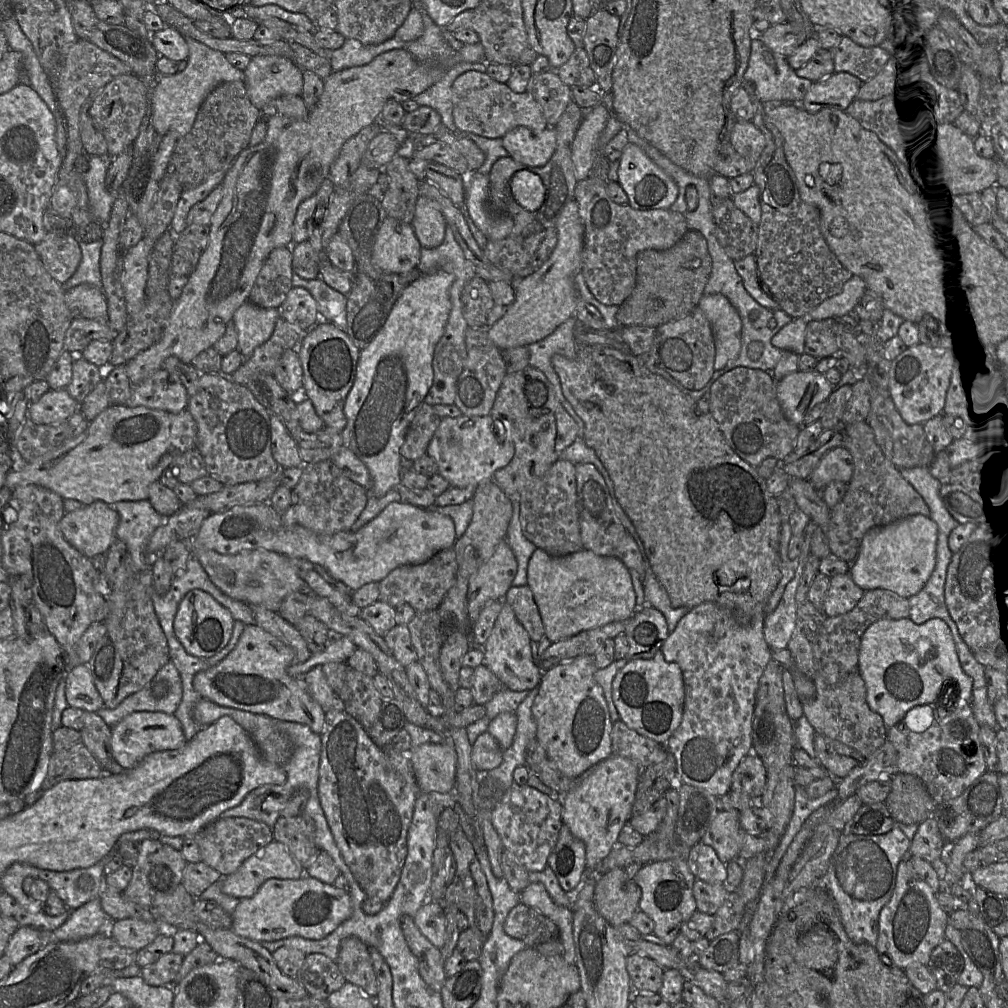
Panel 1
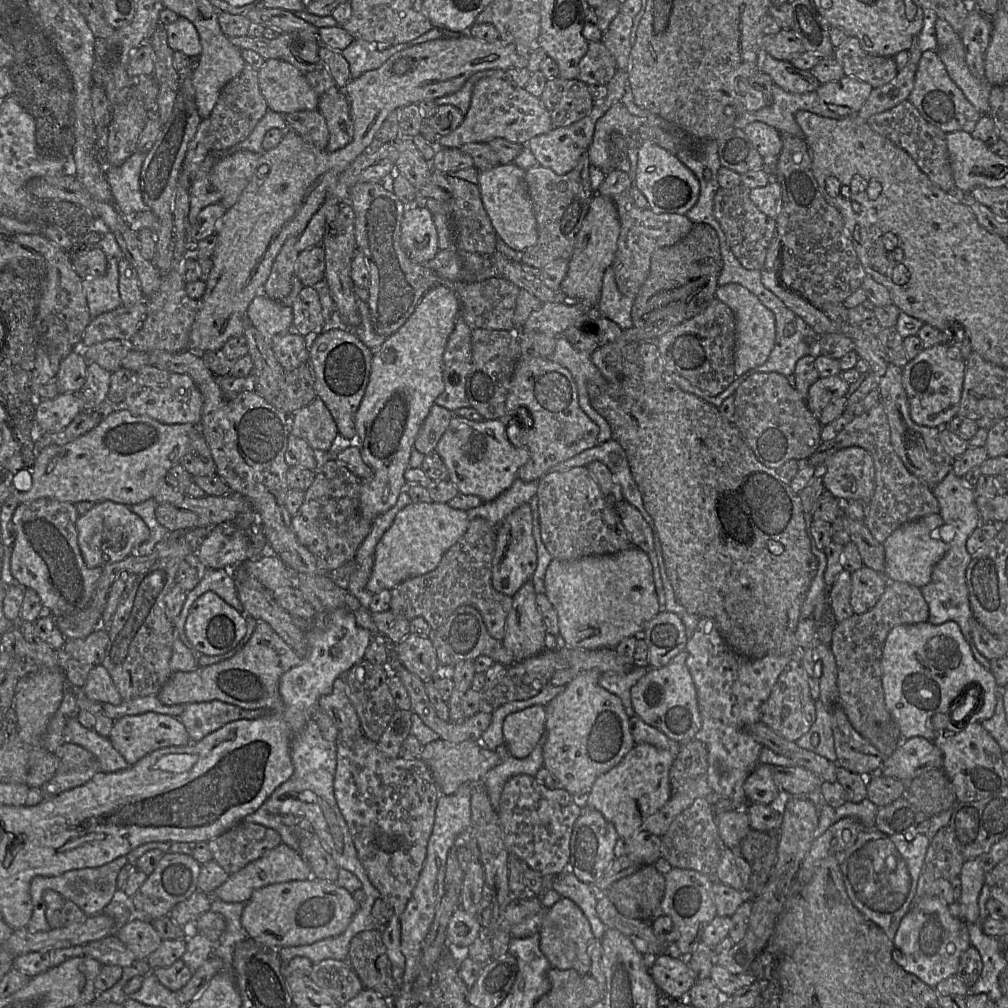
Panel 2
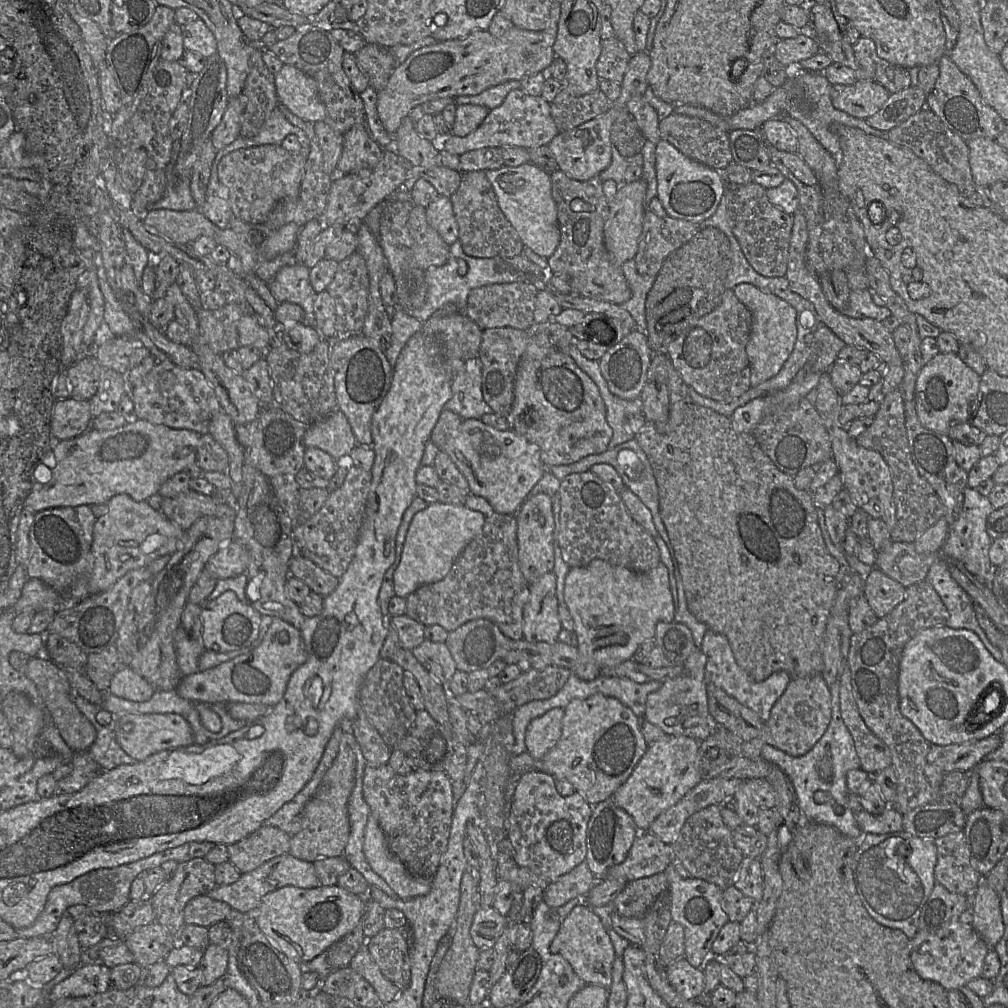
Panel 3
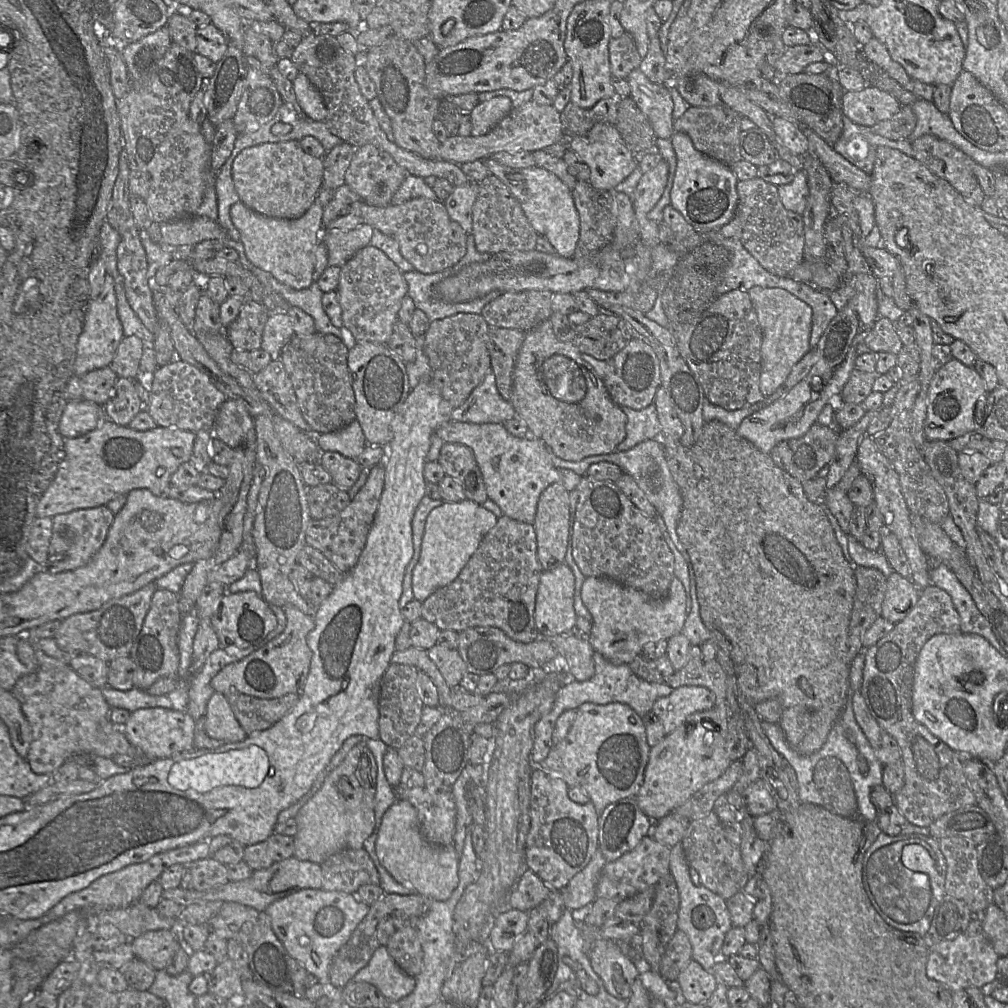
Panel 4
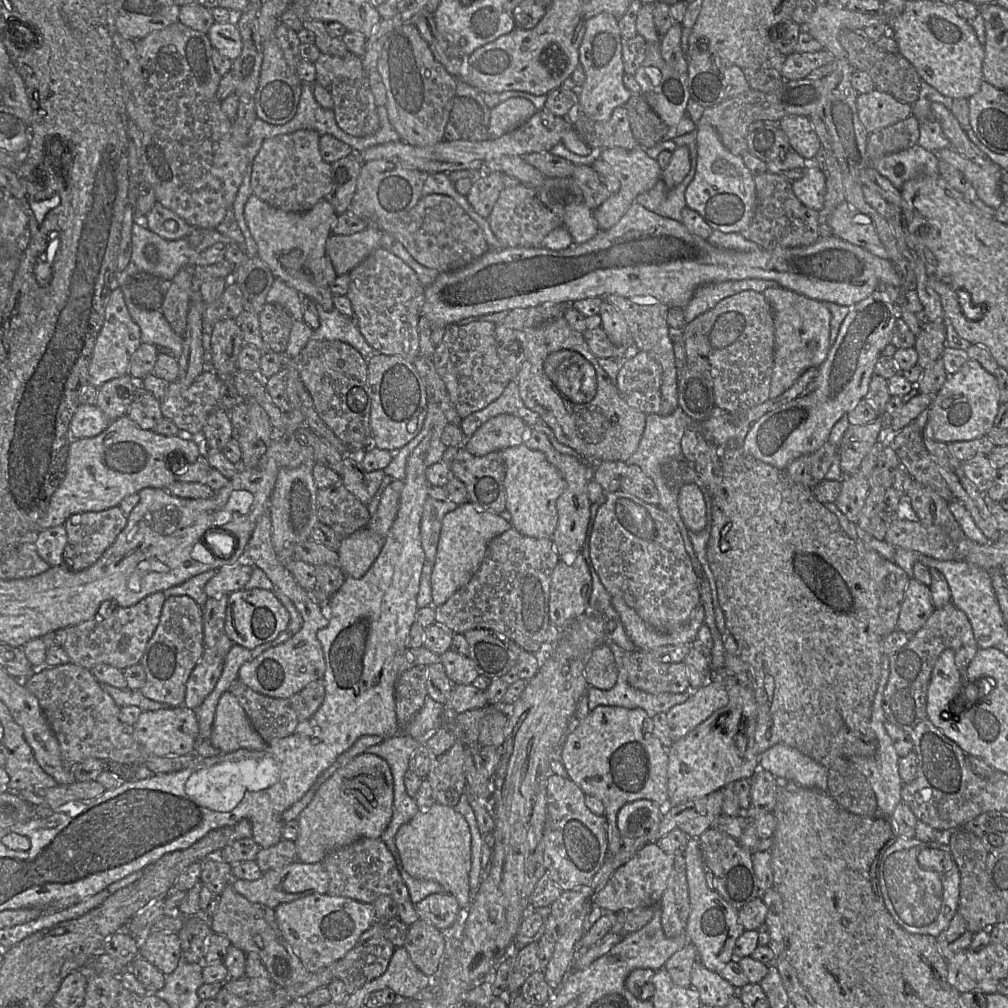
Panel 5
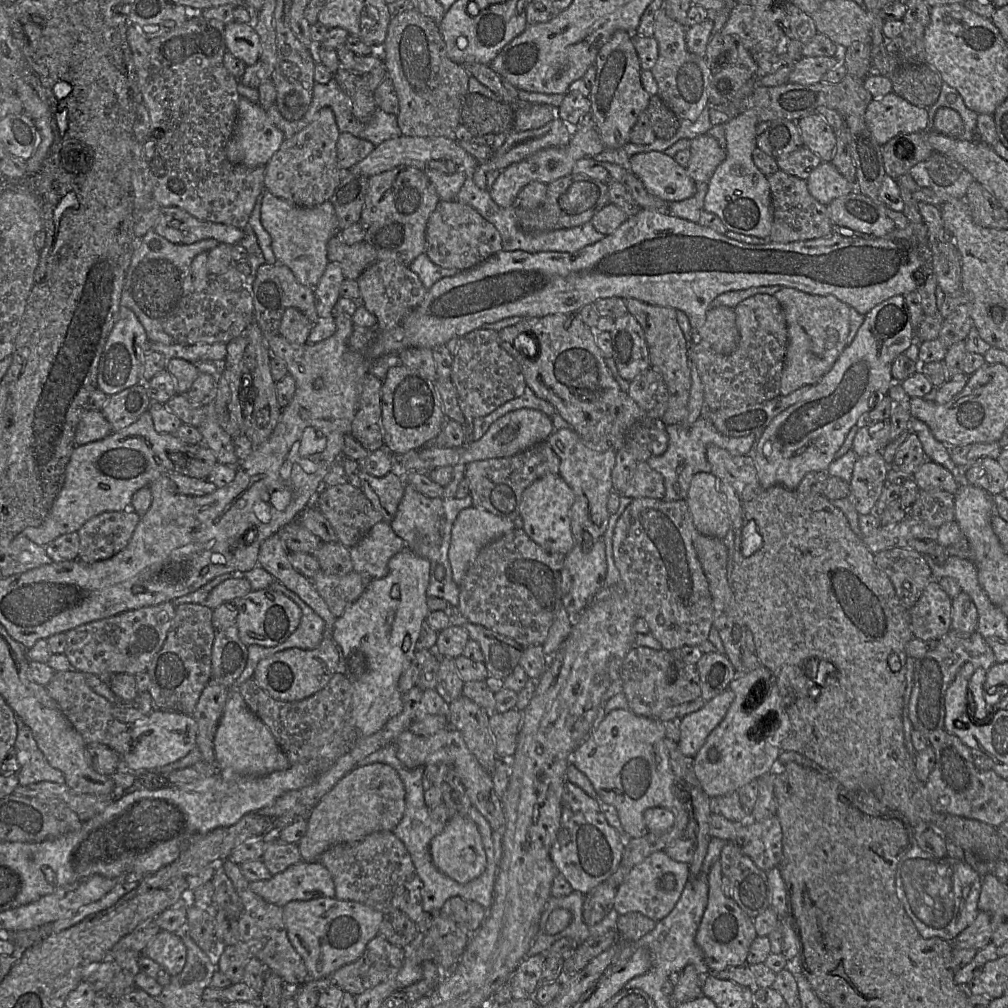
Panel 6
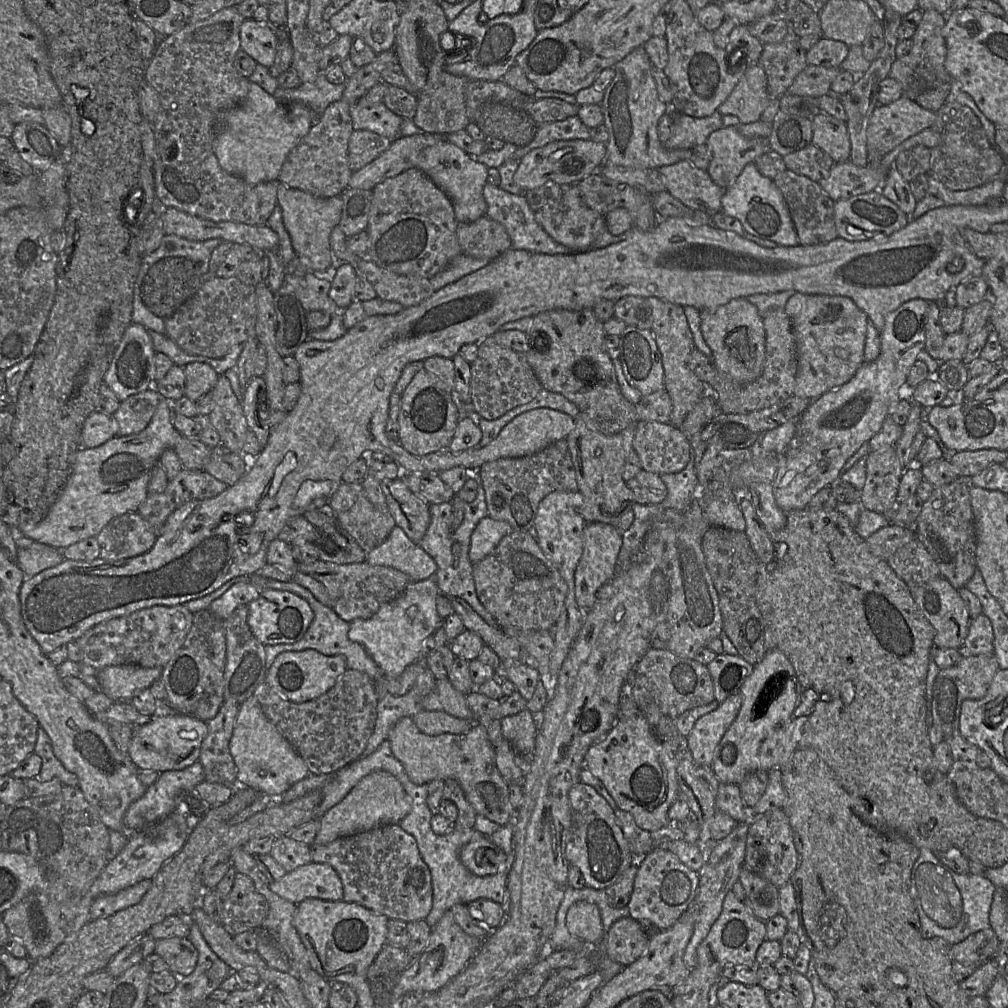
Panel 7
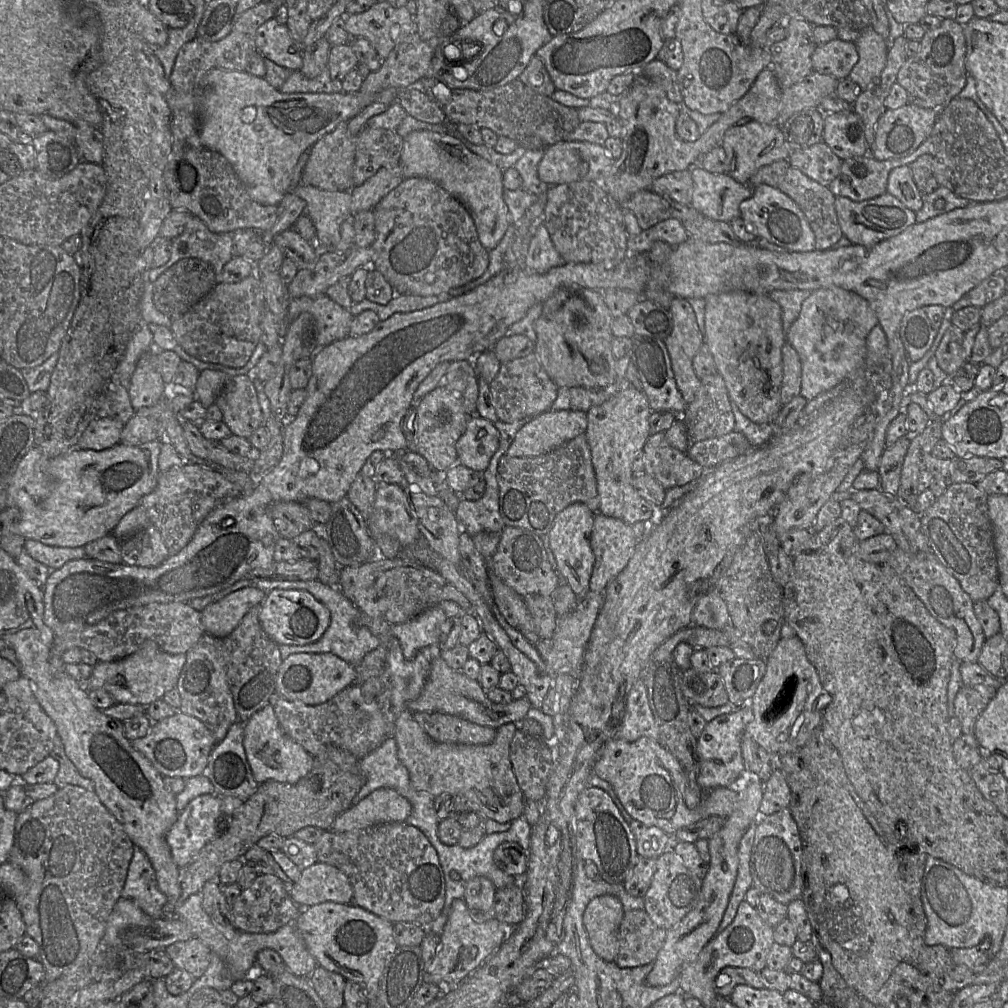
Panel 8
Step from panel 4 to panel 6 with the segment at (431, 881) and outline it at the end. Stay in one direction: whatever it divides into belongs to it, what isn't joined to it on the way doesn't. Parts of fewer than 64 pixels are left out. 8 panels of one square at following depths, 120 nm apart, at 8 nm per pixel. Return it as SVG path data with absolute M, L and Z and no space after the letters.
M450 816L442 832L431 840L430 854L435 867L460 884L478 878L487 867L487 856L479 829L468 816Z

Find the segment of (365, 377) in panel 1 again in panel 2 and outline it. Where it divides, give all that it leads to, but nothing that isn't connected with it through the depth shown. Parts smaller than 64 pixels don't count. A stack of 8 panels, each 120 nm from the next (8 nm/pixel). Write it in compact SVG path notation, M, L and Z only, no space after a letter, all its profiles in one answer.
M436 285L425 293L405 324L387 337L381 348L373 353L369 382L354 416L357 436L349 439L349 445L360 449L364 463L371 469L371 477L362 482L360 496L362 517L370 522L366 537L371 532L374 520L393 508L400 493L407 487L404 473L409 468L414 441L435 399L445 387L443 354L459 311L460 301L457 294L445 285Z

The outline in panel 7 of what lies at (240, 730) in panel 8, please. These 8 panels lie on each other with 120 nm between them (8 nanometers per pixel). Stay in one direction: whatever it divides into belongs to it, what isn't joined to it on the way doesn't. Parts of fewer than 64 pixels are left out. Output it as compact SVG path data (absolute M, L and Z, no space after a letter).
M224 702L217 715L207 722L208 734L201 744L199 762L209 782L226 786L238 783L237 767L229 748L238 708Z

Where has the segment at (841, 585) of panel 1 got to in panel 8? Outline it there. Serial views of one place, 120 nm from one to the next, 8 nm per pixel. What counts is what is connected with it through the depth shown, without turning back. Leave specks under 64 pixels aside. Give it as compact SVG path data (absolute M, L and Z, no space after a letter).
M897 547L885 563L906 582L935 619L955 631L957 643L954 655L956 659L976 663L986 636L975 616L974 601L962 589L959 581L945 569L931 551L907 553Z

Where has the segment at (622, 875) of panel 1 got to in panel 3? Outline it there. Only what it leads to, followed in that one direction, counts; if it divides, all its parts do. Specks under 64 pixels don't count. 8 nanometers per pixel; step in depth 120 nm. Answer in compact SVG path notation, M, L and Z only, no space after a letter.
M665 872L628 881L614 899L614 910L625 917L642 918L659 895L668 889Z

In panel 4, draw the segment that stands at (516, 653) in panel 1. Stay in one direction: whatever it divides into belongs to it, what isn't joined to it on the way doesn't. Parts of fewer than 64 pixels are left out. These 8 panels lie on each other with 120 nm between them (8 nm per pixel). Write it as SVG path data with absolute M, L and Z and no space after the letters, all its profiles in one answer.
M562 563L540 576L535 602L535 625L541 636L568 634L576 630L575 576Z

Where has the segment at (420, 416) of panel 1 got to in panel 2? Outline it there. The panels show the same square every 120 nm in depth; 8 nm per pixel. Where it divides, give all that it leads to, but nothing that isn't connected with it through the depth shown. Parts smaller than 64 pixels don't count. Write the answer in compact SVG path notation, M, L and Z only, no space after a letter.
M434 404L416 436L413 448L425 456L435 452L453 416L451 410Z

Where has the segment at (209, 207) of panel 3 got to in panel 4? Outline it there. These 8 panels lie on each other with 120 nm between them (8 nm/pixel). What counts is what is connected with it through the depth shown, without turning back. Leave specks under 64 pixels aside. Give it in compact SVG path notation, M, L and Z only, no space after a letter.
M228 158L216 172L213 187L216 194L218 222L226 230L228 237L240 241L240 233L232 222L231 207L240 201L232 179L232 163Z

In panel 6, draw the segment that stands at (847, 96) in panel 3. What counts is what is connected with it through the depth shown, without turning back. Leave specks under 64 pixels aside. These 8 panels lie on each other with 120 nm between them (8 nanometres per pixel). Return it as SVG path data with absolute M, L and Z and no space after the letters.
M891 92L868 104L865 121L875 140L883 145L900 134L927 131L929 116L927 108L915 106Z

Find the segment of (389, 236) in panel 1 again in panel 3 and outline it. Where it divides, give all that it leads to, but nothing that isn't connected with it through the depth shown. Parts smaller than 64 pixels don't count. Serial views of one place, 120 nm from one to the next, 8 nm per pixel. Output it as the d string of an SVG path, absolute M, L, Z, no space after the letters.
M439 196L426 206L426 216L428 224L447 244L451 245L458 240L458 223L450 196Z

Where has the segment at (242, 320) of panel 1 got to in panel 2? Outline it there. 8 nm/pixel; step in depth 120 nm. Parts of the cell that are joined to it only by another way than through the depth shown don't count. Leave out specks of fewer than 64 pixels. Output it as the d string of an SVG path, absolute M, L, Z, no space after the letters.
M263 294L257 295L250 303L246 311L247 321L254 326L265 338L271 338L273 344L275 338L292 331L293 310L291 306L285 305L282 301L276 301Z

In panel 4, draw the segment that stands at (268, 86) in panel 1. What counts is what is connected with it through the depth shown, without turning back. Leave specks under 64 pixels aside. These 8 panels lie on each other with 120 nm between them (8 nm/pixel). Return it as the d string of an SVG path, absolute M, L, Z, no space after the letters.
M302 73L292 80L297 102L304 114L315 121L324 121L327 117L327 107L316 86Z

